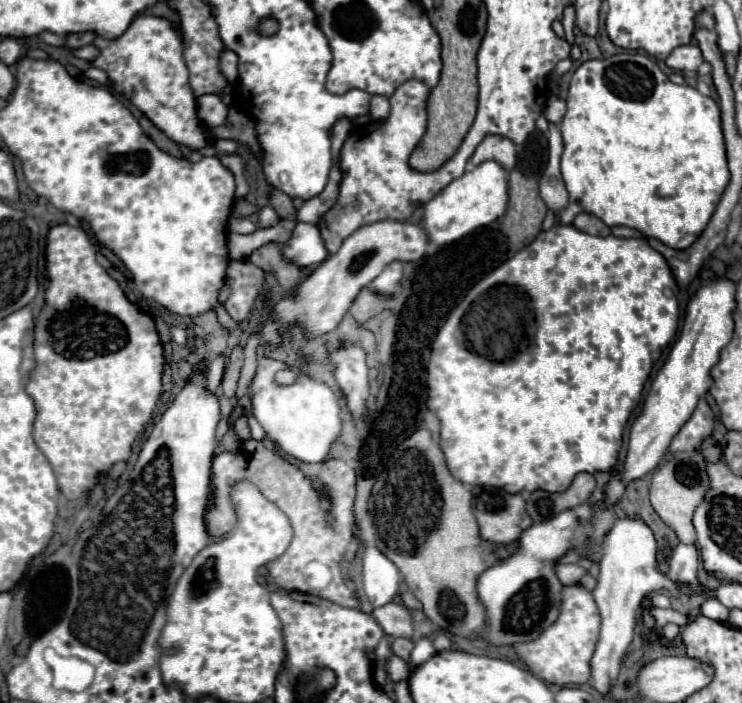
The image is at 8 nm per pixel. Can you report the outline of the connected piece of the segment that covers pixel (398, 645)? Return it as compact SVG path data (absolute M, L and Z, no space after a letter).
M396 638L394 644L392 644L394 654L398 654L398 656L402 656L402 658L406 658L406 660L410 658L412 648L414 648L414 642L412 642L412 640L406 640L406 638Z

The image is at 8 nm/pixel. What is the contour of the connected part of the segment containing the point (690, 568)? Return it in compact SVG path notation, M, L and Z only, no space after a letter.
M678 544L670 558L670 572L666 574L670 580L678 580L678 582L694 582L696 580L696 570L698 570L698 548L694 544Z

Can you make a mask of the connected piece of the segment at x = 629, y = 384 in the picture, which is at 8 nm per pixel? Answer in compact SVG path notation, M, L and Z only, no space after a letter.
M554 226L546 232L540 232L530 246L522 248L514 254L514 258L506 260L498 268L485 274L453 308L448 319L438 330L436 340L432 344L432 356L428 362L428 410L432 410L442 424L440 448L446 456L452 476L466 484L494 486L510 494L520 494L534 490L564 492L578 472L612 472L618 464L624 428L632 412L640 404L642 390L650 376L650 370L654 362L660 358L662 350L675 339L680 317L679 292L674 274L670 272L670 266L666 264L664 256L658 254L646 242L646 238L590 236L586 232L576 230L574 226Z

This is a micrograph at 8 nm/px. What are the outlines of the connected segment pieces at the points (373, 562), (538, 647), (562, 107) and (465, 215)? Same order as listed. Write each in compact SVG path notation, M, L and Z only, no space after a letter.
M368 546L362 558L364 592L374 608L390 604L400 594L400 572L398 568L376 548Z
M580 584L564 586L562 608L558 620L538 636L538 640L514 644L512 650L520 656L534 676L552 686L580 686L590 680L590 656L596 648L600 630L600 614L592 594Z
M550 96L548 104L546 104L546 110L544 110L546 120L552 122L552 124L558 124L564 114L566 114L566 100L560 98L560 96Z
M486 160L478 164L472 172L464 172L458 180L452 180L440 194L436 194L428 204L424 204L422 226L426 228L430 242L452 244L462 236L470 234L474 228L486 226L506 212L508 204L508 172L496 160Z

